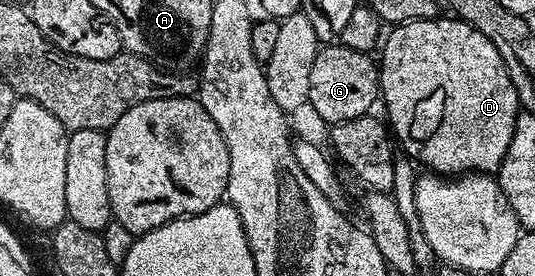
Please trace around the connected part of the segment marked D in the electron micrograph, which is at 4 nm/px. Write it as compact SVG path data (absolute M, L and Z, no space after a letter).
M456 17L411 20L394 26L384 36L379 56L379 95L389 110L388 126L396 142L417 147L416 158L426 163L430 172L442 177L466 173L493 173L500 168L515 133L519 104L515 85L499 57L499 49L479 33L473 24Z

